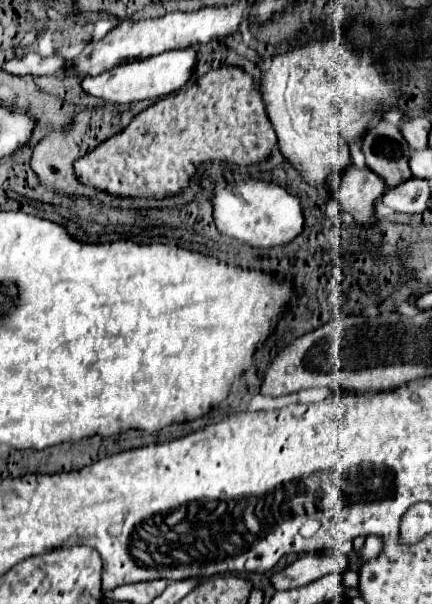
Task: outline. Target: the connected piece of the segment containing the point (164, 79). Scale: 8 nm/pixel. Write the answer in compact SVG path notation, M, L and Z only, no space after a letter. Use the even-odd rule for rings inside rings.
M194 49L166 51L148 59L136 59L132 63L112 67L96 77L86 77L82 81L82 89L88 95L100 97L112 103L134 103L134 101L144 101L144 99L158 99L182 89L190 81L196 63L198 63L198 55Z

